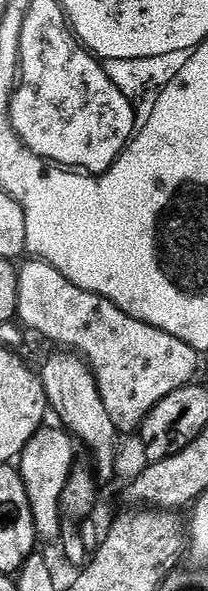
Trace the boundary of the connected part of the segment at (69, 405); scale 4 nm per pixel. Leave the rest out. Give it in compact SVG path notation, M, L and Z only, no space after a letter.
M58 353L55 359L50 359L40 370L42 388L46 394L46 401L51 412L58 414L58 419L63 428L79 444L81 442L90 450L94 458L93 470L97 478L110 479L114 475L114 442L120 438L120 432L108 417L108 409L104 409L104 401L98 392L89 367L81 358L70 353Z

